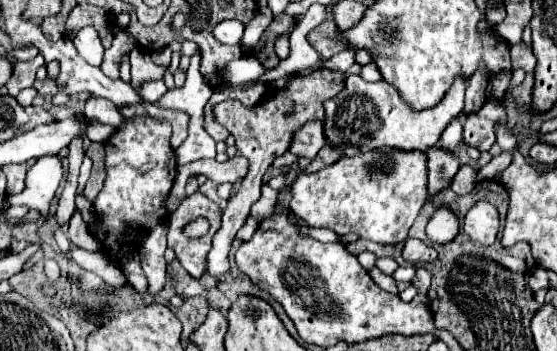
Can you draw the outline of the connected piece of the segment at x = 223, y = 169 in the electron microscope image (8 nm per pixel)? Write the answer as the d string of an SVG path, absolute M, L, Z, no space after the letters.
M234 156L226 160L224 164L218 164L216 160L194 160L190 164L178 166L178 176L172 186L172 194L168 196L168 212L174 212L178 204L185 198L182 197L182 190L186 186L186 178L192 174L204 174L206 178L214 180L216 184L222 182L238 182L248 174L248 160L244 156Z

